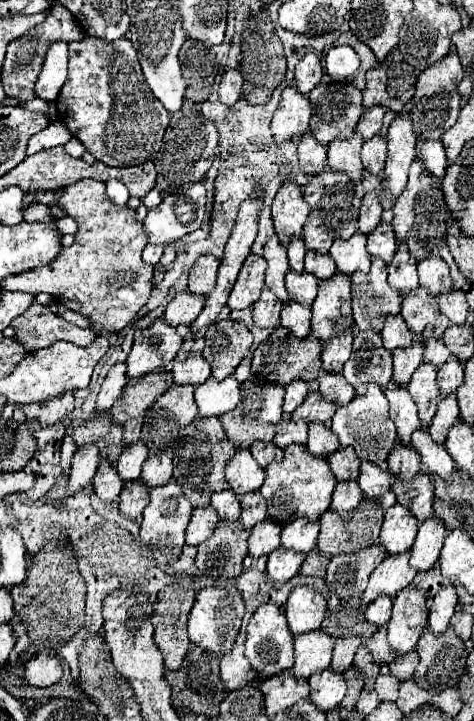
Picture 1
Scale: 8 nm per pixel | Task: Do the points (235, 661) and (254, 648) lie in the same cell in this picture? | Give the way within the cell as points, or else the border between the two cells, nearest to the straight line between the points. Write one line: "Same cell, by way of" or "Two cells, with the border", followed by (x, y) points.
Two cells, with the border (246, 640), (244, 646), (245, 657), (247, 657), (247, 659), (250, 661), (252, 672), (256, 673), (255, 683)

